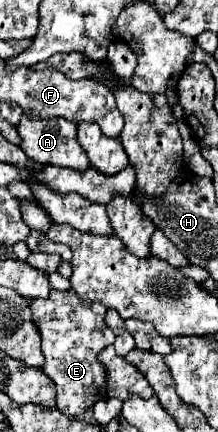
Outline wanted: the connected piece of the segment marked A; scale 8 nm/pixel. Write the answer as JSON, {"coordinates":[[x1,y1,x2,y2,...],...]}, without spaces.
{"coordinates":[[22,117,18,125,18,135,20,135,20,149,26,153,30,161,42,163,42,165,56,165,56,167,70,167,76,171,86,171,90,167,90,161,86,153,82,153,78,141,76,141,76,125,66,119,40,119,32,121,28,117]]}

